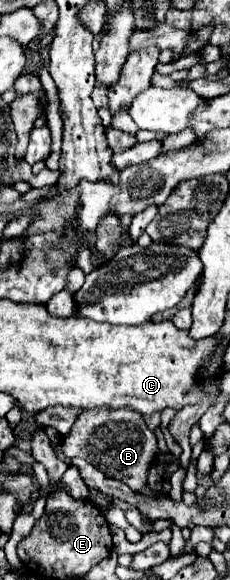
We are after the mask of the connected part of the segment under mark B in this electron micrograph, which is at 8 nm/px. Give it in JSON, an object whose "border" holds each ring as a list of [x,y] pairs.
{"border":[[[84,409],[70,433],[64,435],[60,449],[70,459],[82,457],[106,477],[126,483],[132,491],[142,491],[146,487],[148,469],[158,455],[154,433],[146,427],[144,417],[134,413],[134,409]]]}

